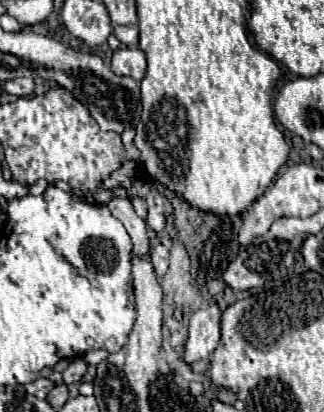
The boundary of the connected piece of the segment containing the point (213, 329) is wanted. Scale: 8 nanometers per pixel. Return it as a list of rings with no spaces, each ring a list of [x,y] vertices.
[[[210,304],[192,314],[182,360],[186,364],[206,360],[214,352],[218,342],[220,342],[220,308],[216,304]]]

